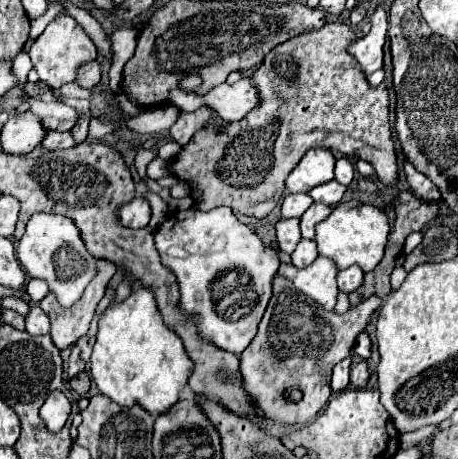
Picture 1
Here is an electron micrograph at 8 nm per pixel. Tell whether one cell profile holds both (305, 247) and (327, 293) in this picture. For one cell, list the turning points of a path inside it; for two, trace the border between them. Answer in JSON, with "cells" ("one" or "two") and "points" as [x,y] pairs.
{"cells":"two","points":[[291,262],[293,263],[293,266],[295,266],[295,268],[303,269],[307,266],[310,266],[317,259],[317,256],[320,255]]}

